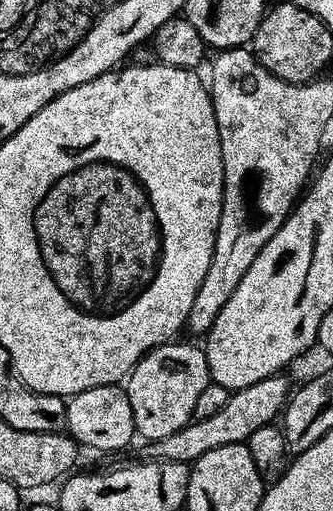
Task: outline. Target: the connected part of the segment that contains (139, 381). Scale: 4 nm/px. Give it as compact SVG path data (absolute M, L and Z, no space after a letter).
M169 343L151 349L126 378L130 407L134 411L136 431L145 442L166 439L193 420L192 412L198 395L210 383L203 348L197 345Z

